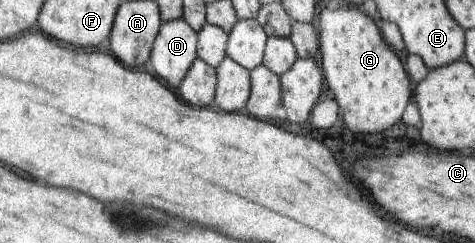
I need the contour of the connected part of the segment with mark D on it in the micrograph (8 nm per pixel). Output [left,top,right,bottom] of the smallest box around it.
[151,19,198,87]

